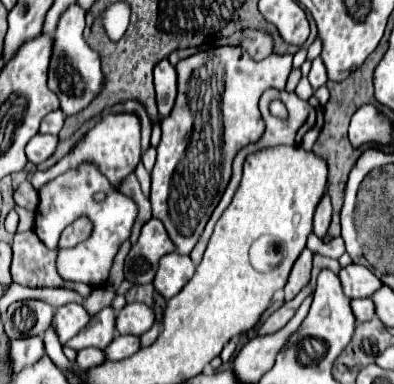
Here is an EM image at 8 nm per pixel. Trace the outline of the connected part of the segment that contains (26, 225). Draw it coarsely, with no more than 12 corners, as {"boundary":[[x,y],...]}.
{"boundary":[[16,208],[20,214],[22,230],[32,230],[34,226],[34,212],[28,212],[24,208]]}

